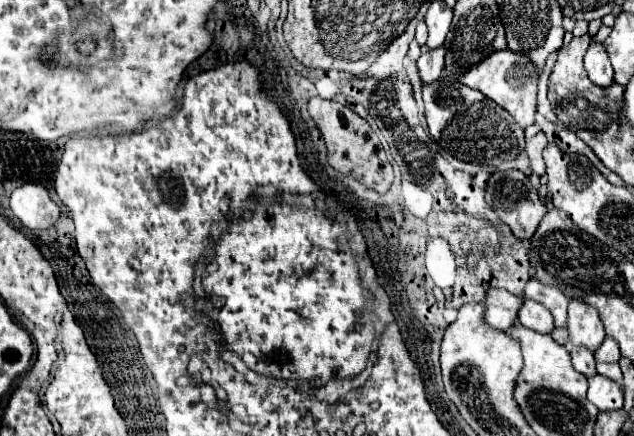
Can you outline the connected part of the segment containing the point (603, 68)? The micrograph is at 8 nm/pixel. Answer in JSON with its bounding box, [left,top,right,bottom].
[584,43,614,87]

